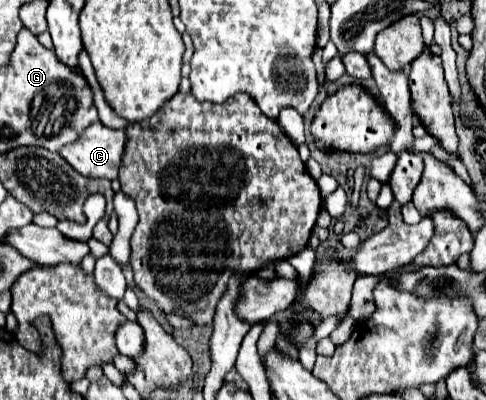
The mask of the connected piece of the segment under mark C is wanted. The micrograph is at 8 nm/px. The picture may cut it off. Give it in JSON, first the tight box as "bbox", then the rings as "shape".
{"bbox":[60,122,126,178],"shape":[[[102,122],[86,128],[80,138],[60,150],[60,156],[82,176],[118,178],[122,152],[126,148],[126,132],[104,126]]]}

